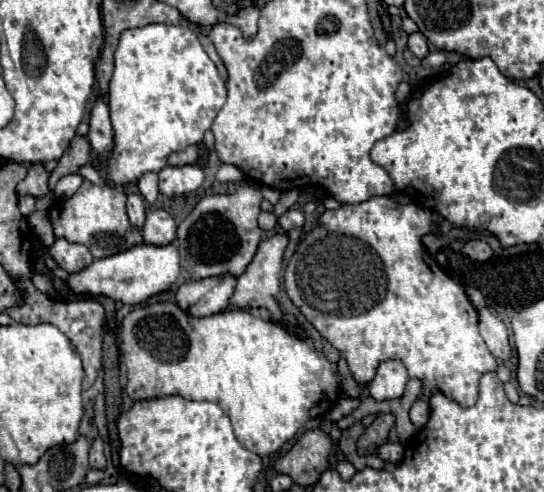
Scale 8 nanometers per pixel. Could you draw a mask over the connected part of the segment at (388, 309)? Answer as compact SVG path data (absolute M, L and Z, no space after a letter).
M372 197L358 205L342 205L340 209L324 211L318 227L300 241L286 265L286 291L320 335L346 357L360 385L372 381L380 359L400 359L410 377L424 381L424 399L428 399L432 389L440 389L450 399L470 407L478 399L480 377L486 371L496 371L498 363L478 333L478 311L463 285L446 275L422 245L420 237L433 228L430 209L422 209L414 203L398 205L390 197Z

